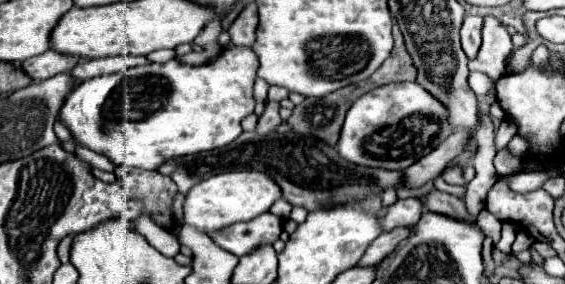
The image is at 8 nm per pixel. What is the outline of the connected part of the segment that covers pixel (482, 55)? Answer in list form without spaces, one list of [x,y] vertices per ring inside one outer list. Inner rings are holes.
[[[486,16],[482,28],[482,46],[474,60],[468,62],[470,70],[484,72],[492,82],[498,82],[506,74],[506,60],[512,52],[512,40],[496,18]]]

